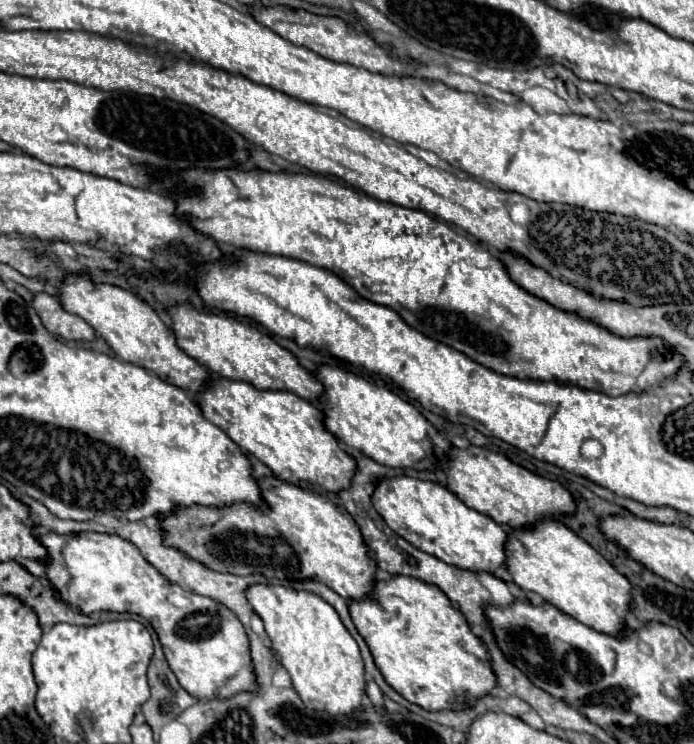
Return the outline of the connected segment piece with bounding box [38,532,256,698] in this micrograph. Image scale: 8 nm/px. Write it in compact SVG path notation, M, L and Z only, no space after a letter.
M46 532L38 534L38 542L46 548L46 560L42 560L46 578L52 588L58 592L58 598L64 604L70 604L82 614L94 612L128 612L146 618L156 630L164 656L176 674L180 686L196 698L230 698L244 690L256 690L256 680L252 672L250 660L250 644L248 636L240 624L240 620L222 604L212 598L194 594L190 590L180 588L178 584L168 582L152 564L144 560L144 556L130 544L128 540L116 534L98 534L98 532L80 532L80 534L56 534Z

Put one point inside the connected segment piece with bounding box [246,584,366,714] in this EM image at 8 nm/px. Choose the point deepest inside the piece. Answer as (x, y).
(327, 671)

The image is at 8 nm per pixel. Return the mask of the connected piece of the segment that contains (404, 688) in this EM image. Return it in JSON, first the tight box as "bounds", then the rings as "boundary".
{"bounds":[348,574,496,710],"boundary":[[[396,574],[390,580],[376,580],[368,596],[350,600],[348,610],[384,680],[408,702],[424,710],[446,710],[452,698],[464,704],[490,694],[496,686],[484,642],[472,634],[440,588]]]}

